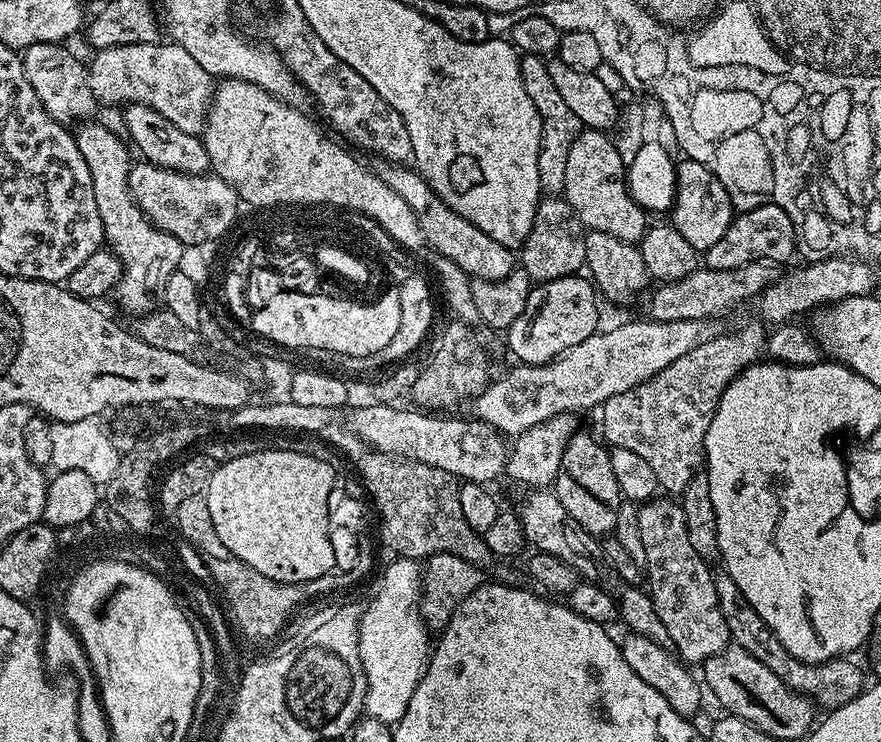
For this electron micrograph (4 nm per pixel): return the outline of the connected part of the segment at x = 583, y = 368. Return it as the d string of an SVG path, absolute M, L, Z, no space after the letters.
M641 318L610 330L598 330L549 363L518 364L502 378L491 381L473 399L473 415L503 435L517 436L564 412L601 407L615 394L625 393L657 376L695 346L719 335L717 324L714 320L658 322Z

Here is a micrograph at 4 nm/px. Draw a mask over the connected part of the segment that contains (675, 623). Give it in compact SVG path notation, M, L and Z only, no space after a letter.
M660 499L641 503L638 508L638 527L642 529L642 546L648 559L646 584L648 580L652 605L670 634L671 647L681 660L700 666L728 647L730 637L726 618L722 618L718 606L713 569L708 569L711 568L709 561L703 560L694 546L690 546L683 510L675 499Z

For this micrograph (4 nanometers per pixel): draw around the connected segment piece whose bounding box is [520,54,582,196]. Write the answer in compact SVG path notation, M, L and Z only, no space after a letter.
M524 54L520 57L520 77L522 86L526 86L526 94L530 94L530 102L538 110L542 118L542 138L538 150L538 182L541 193L560 196L566 186L566 162L570 159L570 146L580 137L582 125L578 114L566 106L558 89L550 79L550 70L545 57Z

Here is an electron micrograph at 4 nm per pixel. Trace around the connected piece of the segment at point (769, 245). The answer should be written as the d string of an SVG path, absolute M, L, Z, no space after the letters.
M763 204L733 215L726 234L722 234L722 238L718 238L718 242L703 253L702 264L714 270L734 270L747 264L788 260L795 252L796 227L792 224L790 214L786 214L786 210L777 204Z

